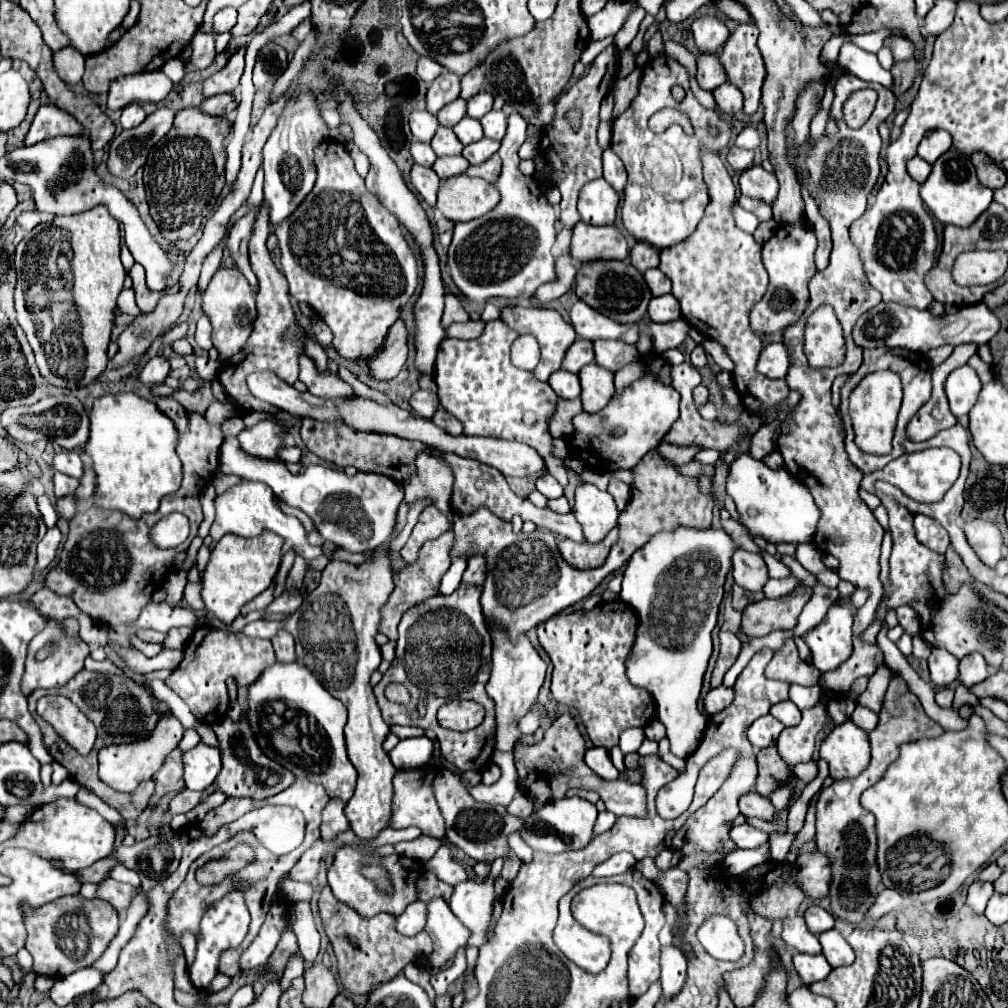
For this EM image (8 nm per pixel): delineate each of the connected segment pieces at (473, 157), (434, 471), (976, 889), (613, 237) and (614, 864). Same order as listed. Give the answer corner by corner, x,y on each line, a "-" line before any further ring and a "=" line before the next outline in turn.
482,138
482,140
474,142
474,144
464,146
462,156
464,156
470,164
474,164
474,166
476,166
476,164
486,162
492,154
496,154
496,152
498,152
498,148
500,148
500,142
494,142
494,140
=
420,454
416,466
418,466
418,474
410,480
410,484
406,484
404,500
408,508
420,498
432,498
432,504
442,514
446,514
450,522
454,522
448,502
454,480
454,476
450,476
450,468
446,468
446,464
440,462
440,458
434,458
430,454
=
976,880
976,882
968,888
968,900
966,900
966,904
968,904
976,914
982,914
984,908
986,908
986,902
990,900
992,894
994,894
994,886
992,886
990,882
=
578,222
572,230
570,256
578,262
592,260
624,260
628,256
626,238
616,226
590,226
=
618,852
614,856
610,856
608,860
600,862
594,870
592,876
614,876
614,874
624,874
626,870
634,868
634,856
626,854
626,852

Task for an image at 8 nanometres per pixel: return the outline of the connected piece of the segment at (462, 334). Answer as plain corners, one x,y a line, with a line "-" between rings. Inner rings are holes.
468,320
468,322
458,322
458,324
452,324
446,334
448,338
460,338
460,340
472,340
472,338
478,338
478,334
482,334
484,330
484,322
474,322
474,320

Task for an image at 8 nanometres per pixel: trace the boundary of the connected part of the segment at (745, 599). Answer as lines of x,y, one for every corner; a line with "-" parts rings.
734,586
734,594
732,594
732,606
734,606
734,610
742,612
742,610
744,610
748,604
758,602
758,600
762,600
762,598
764,598
764,594
762,594
762,592
758,592
758,594
750,594
750,592
746,592
746,590
742,590
742,588

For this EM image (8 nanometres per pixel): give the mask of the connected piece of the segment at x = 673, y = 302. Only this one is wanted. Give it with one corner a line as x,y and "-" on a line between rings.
672,294
652,298
648,304
648,314
650,314
652,322
672,322
672,320
682,318
680,304

